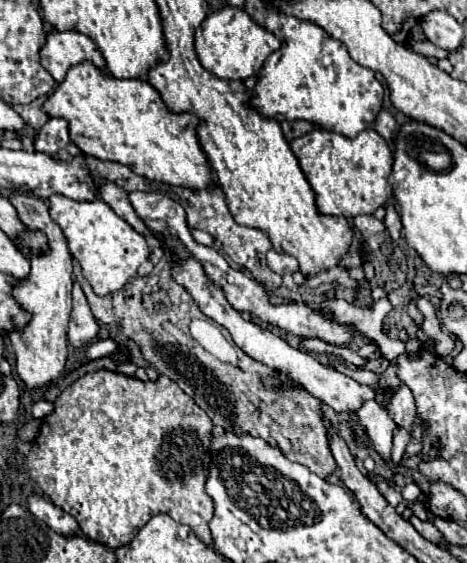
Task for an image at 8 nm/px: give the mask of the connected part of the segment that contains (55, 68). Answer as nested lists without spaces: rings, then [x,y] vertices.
[[[53,30],[45,36],[45,44],[41,48],[41,66],[57,80],[65,78],[65,70],[69,66],[75,66],[77,62],[91,60],[97,68],[105,70],[105,60],[101,58],[101,52],[95,48],[95,42],[77,32],[77,30]]]

